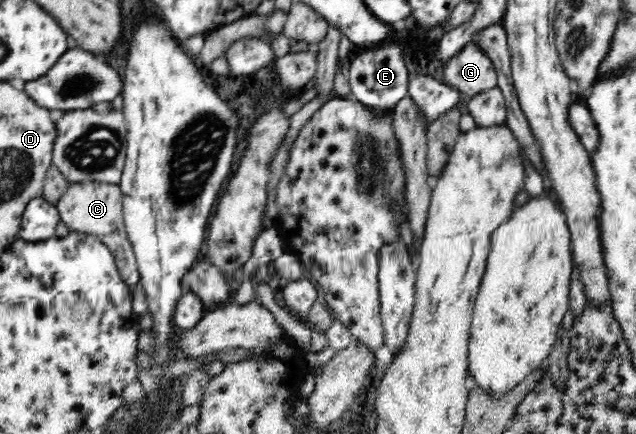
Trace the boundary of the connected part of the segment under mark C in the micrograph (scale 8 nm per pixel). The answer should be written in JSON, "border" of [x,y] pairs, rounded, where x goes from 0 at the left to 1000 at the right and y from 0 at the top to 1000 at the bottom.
{"border":[[[162,419],[112,422],[88,479],[108,530],[151,544],[165,567],[171,569],[197,654],[217,650],[214,599],[192,500],[193,447],[187,426]]]}

